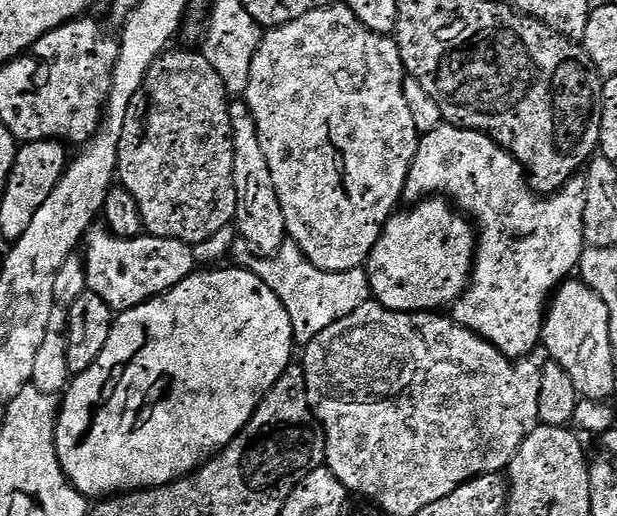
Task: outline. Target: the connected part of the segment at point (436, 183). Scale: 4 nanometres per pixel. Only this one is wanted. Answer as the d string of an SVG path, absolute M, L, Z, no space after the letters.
M439 124L434 130L421 135L418 147L412 152L403 199L417 204L431 196L441 196L453 203L476 227L470 280L454 302L452 321L455 326L478 334L504 358L522 360L533 355L530 353L534 349L539 349L548 303L554 291L578 269L584 249L582 213L587 188L587 183L580 179L575 176L555 194L539 196L530 189L522 166L507 150L479 130L465 130L449 124Z

